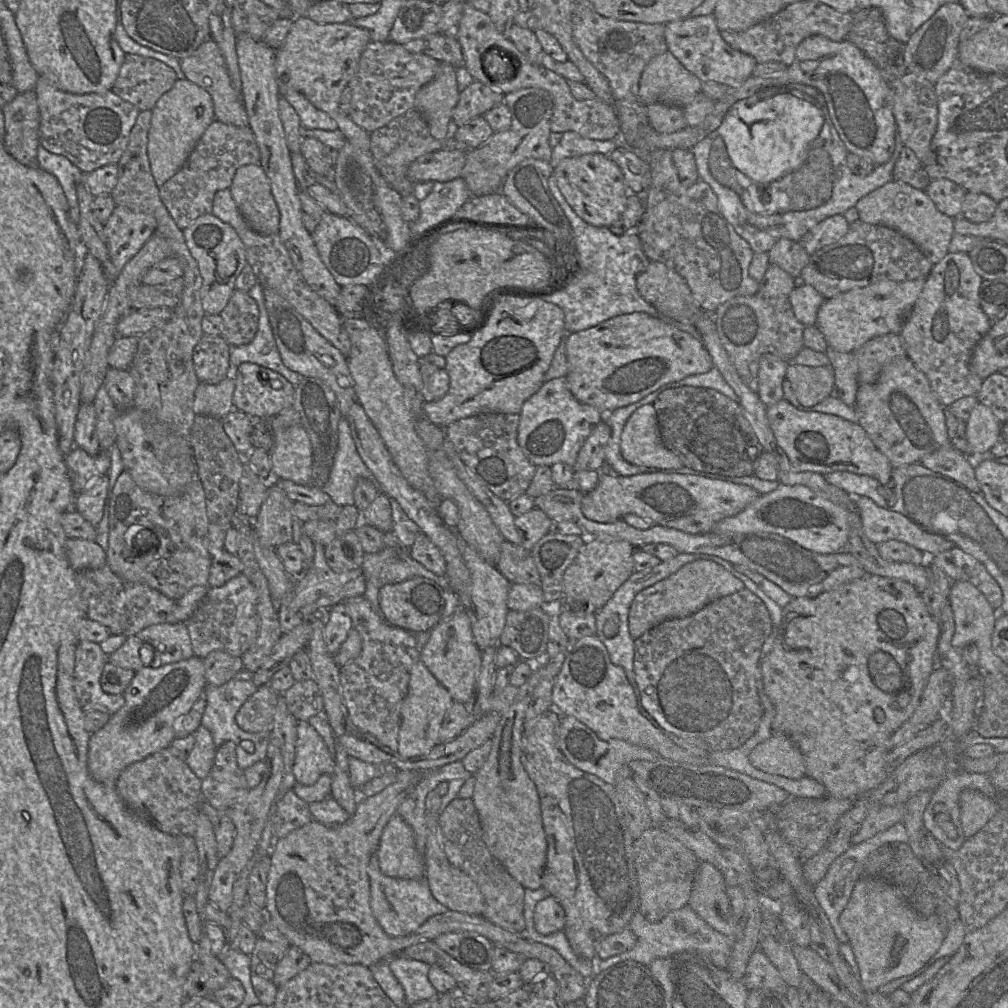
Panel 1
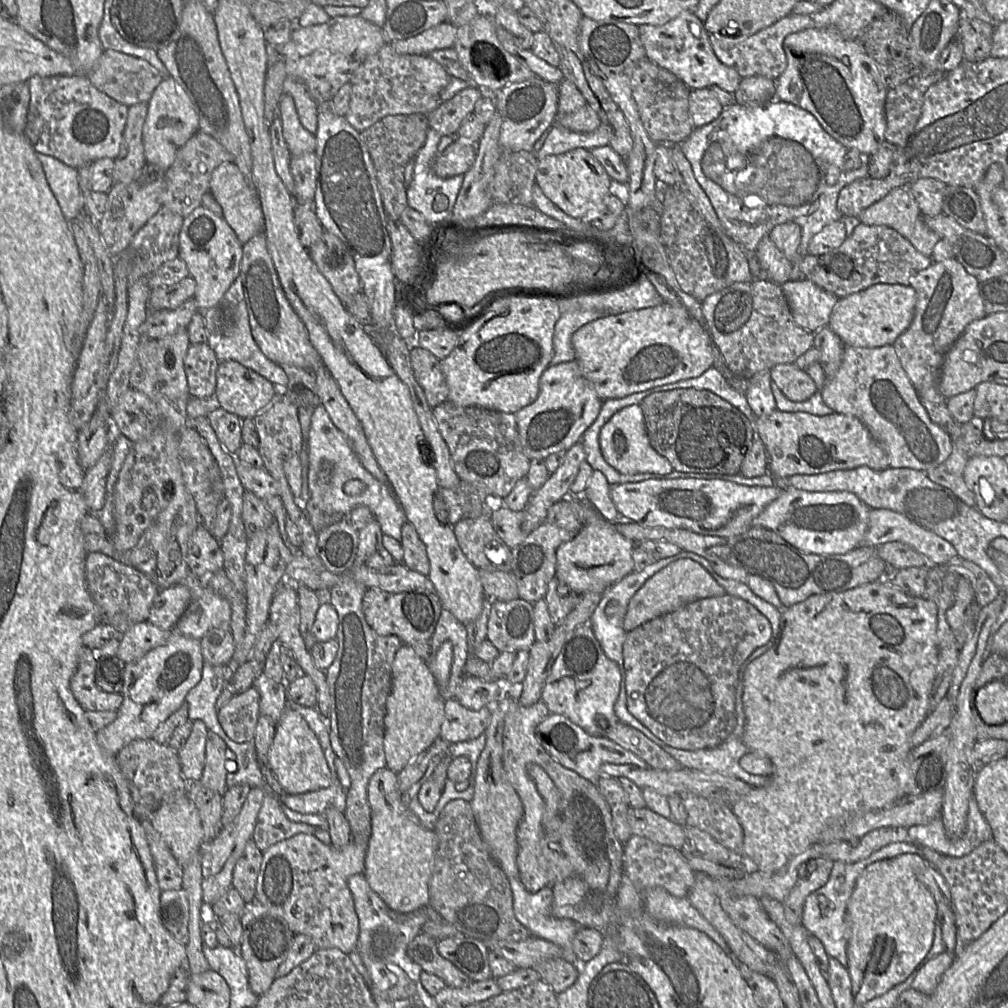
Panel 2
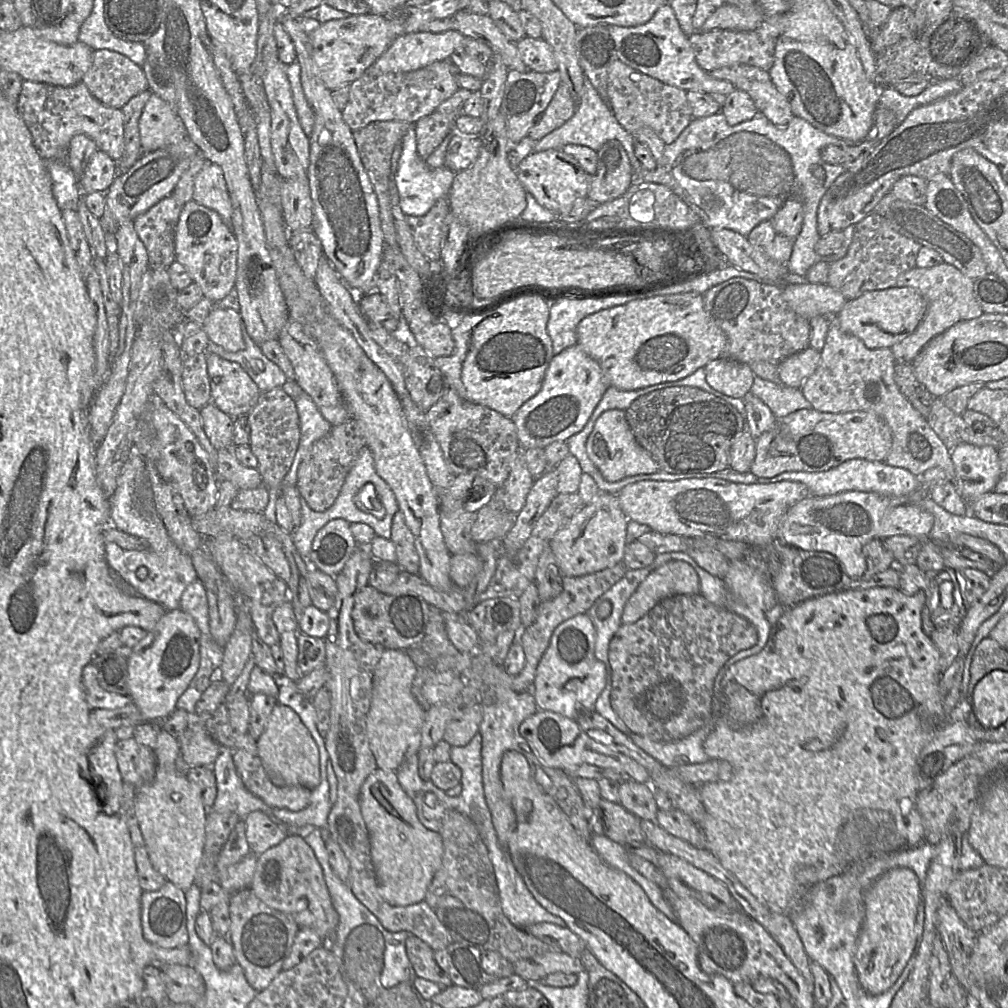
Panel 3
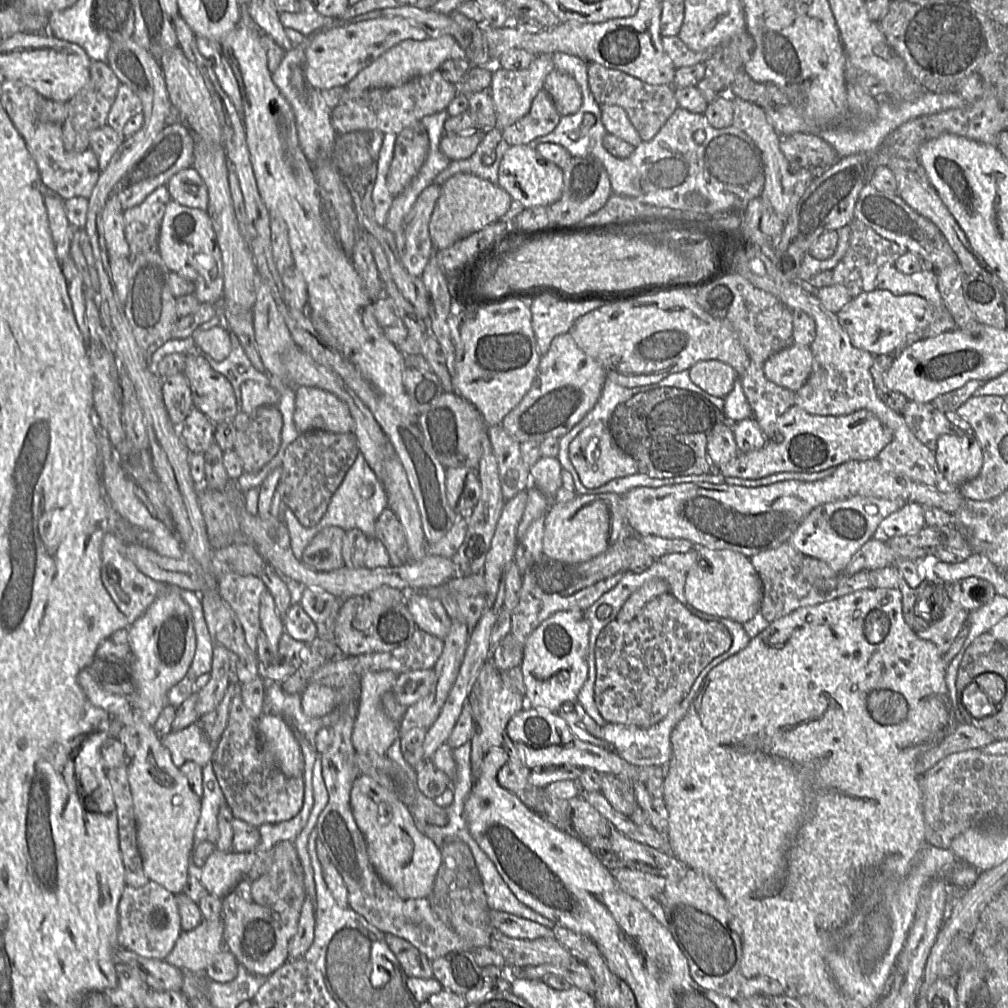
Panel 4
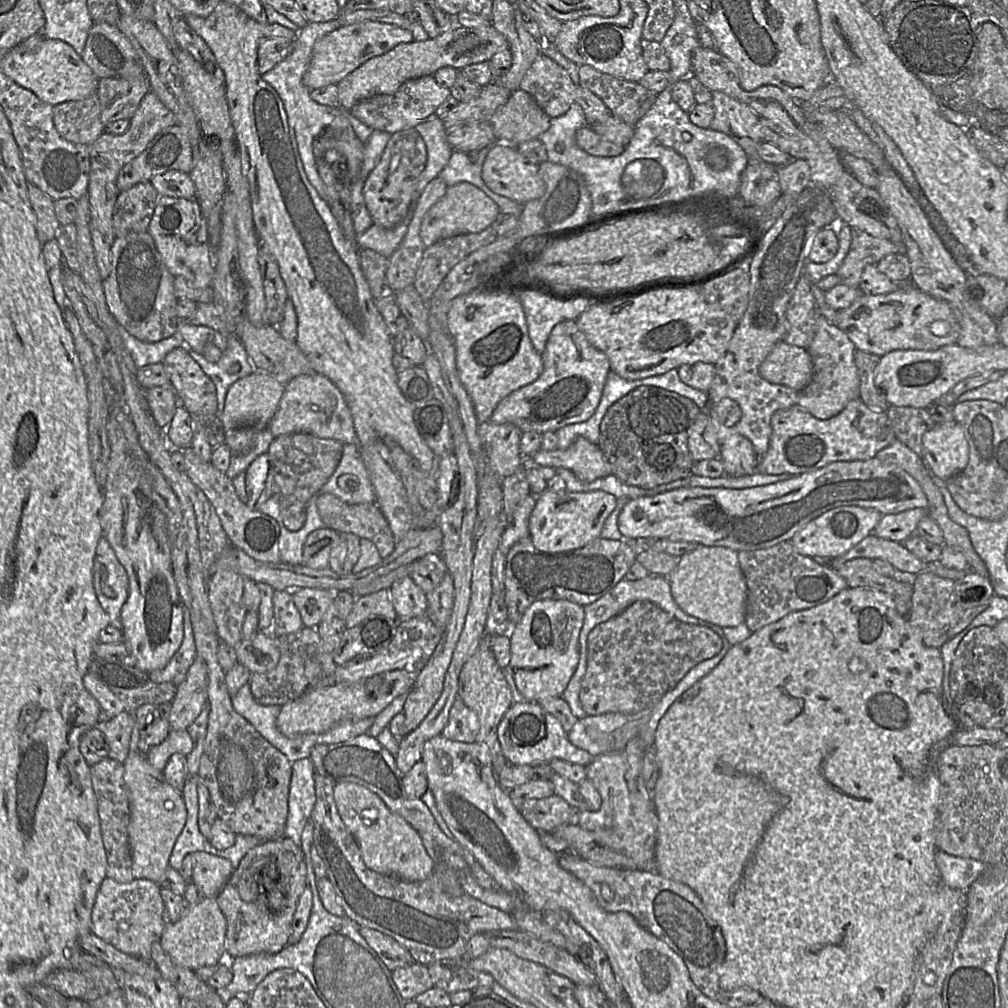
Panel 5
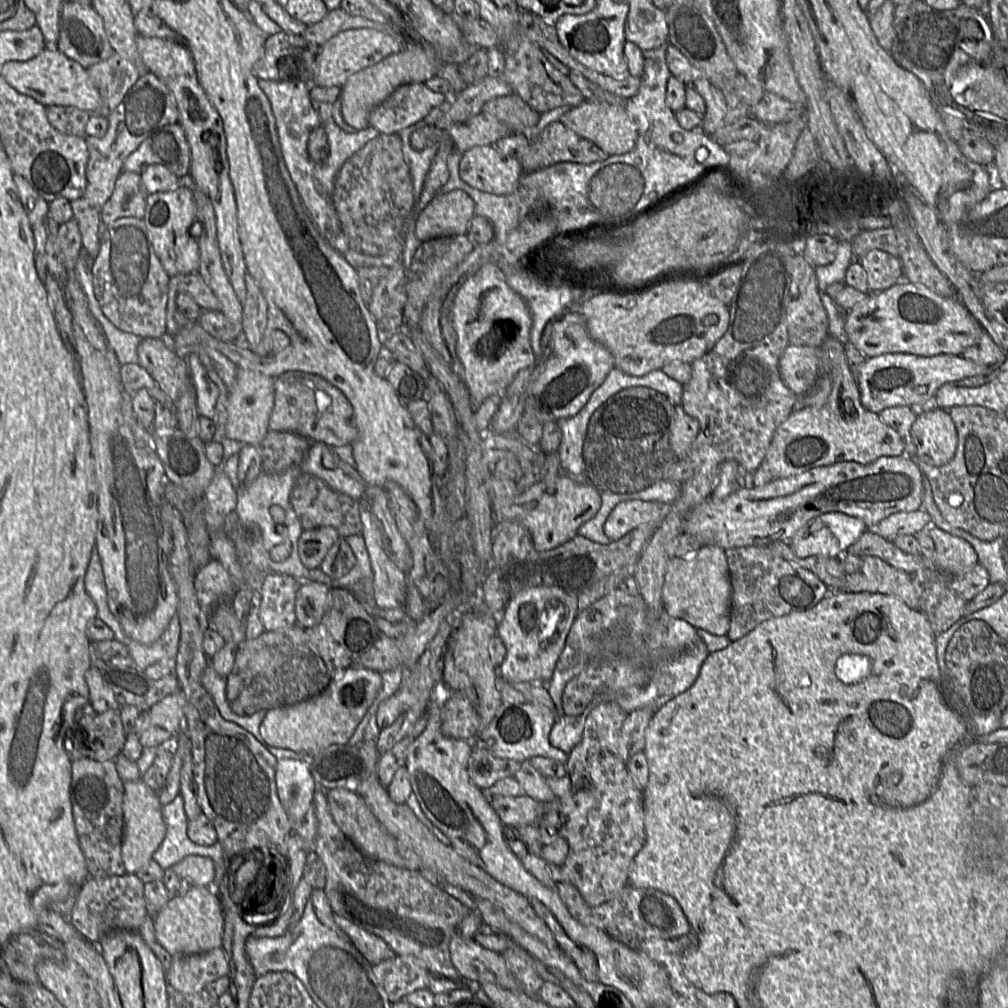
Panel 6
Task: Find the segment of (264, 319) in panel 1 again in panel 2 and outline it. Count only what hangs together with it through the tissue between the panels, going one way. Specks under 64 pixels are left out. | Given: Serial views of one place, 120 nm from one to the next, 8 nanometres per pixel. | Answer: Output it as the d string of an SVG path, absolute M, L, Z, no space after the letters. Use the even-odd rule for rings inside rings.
M244 300L232 306L229 314L231 324L223 334L210 335L209 346L221 361L234 360L260 374L278 388L288 384L288 377L280 365L269 360L255 342L249 324Z

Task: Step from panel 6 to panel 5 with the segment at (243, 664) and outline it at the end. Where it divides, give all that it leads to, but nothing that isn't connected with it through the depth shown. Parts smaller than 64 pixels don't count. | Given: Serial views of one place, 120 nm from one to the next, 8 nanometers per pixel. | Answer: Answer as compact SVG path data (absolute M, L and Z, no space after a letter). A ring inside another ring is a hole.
M303 627L300 631L278 636L280 644L280 660L277 666L267 673L251 673L248 686L251 694L262 705L286 705L303 697L306 693L336 683L335 671L336 663L330 653L324 647L323 641L317 630L313 628Z

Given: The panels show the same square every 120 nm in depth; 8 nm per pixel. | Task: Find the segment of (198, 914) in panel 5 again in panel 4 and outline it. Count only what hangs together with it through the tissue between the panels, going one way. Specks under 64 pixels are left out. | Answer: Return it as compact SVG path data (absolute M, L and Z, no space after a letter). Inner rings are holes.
M223 919L203 921L190 931L183 931L165 961L183 972L205 972L214 958L224 948Z

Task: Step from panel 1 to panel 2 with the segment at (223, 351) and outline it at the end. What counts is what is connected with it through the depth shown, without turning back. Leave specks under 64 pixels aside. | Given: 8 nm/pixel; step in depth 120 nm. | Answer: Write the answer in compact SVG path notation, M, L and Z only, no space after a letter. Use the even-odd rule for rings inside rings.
M208 343L192 344L184 359L189 393L195 398L210 398L216 389L220 360Z

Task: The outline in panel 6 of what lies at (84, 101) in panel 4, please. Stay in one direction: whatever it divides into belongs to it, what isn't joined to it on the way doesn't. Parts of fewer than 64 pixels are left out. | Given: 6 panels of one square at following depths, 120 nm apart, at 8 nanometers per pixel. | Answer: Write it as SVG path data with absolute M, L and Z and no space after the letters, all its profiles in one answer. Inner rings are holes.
M45 106L50 124L60 133L85 137L85 127L91 114L74 106Z

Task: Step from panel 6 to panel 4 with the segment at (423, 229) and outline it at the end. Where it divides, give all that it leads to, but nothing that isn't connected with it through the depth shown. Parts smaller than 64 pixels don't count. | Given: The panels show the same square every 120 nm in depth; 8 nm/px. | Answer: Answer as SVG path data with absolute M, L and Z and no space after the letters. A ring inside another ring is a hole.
M457 173L442 185L441 195L429 223L434 249L442 250L456 241L501 220L512 205L511 196L498 184L468 173Z

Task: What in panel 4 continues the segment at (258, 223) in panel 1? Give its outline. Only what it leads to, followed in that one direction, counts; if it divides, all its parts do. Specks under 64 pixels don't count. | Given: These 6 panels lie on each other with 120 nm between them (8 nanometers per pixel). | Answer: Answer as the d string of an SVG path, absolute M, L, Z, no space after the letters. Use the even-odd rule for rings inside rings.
M194 167L176 173L165 186L172 201L188 207L207 210L208 190L204 180Z

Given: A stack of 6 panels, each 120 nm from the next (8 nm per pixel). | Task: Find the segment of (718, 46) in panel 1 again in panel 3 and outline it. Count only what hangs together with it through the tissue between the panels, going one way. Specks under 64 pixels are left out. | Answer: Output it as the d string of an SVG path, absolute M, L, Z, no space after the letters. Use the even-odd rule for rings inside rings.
M668 4L661 6L645 24L629 27L609 25L609 32L614 40L617 57L622 63L665 84L686 91L718 92L724 95L735 88L731 82L711 76L697 63L689 36L681 28L674 10Z

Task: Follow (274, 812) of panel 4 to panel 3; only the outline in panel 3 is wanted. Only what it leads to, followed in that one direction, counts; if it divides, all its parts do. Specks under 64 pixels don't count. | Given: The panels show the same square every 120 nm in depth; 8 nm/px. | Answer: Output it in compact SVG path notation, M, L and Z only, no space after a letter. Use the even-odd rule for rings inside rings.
M248 734L238 738L231 755L236 771L245 787L274 809L300 811L307 807L311 790L304 787L275 785L258 756L256 741Z

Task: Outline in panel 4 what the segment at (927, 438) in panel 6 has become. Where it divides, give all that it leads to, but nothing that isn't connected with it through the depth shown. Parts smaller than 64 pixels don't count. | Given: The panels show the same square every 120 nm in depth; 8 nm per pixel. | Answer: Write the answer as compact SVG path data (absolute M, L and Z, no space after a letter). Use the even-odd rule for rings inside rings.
M944 434L937 440L935 458L939 470L956 489L978 476L983 465L981 446L974 434Z

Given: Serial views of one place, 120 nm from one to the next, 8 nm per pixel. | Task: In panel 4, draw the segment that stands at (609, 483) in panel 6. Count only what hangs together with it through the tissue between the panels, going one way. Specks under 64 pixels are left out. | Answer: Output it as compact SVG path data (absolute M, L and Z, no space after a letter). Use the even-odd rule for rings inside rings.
M658 387L632 396L613 411L608 427L618 447L636 462L638 473L665 479L707 474L715 470L707 454L709 434L718 425L730 423L724 413L705 397L676 387Z

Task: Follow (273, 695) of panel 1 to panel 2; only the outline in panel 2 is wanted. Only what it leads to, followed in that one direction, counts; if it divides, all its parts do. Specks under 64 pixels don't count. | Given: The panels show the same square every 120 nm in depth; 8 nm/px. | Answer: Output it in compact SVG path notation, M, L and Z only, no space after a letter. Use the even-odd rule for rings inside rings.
M251 687L235 695L218 710L218 720L226 735L236 743L252 741L260 715L260 695Z

